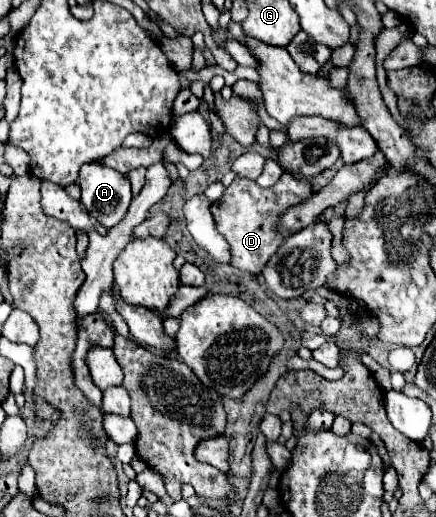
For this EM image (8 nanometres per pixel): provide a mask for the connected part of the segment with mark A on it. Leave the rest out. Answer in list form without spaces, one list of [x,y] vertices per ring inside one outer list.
[[[87,163],[79,171],[79,187],[81,203],[107,229],[125,217],[131,203],[131,183],[125,175],[109,167],[99,167],[99,163]]]

